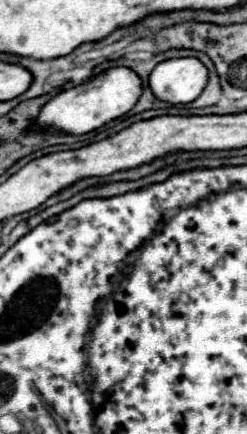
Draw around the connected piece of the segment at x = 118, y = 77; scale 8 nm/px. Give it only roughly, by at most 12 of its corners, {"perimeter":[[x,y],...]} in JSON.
{"perimeter":[[115,66],[57,94],[37,126],[87,134],[127,114],[141,76]]}

